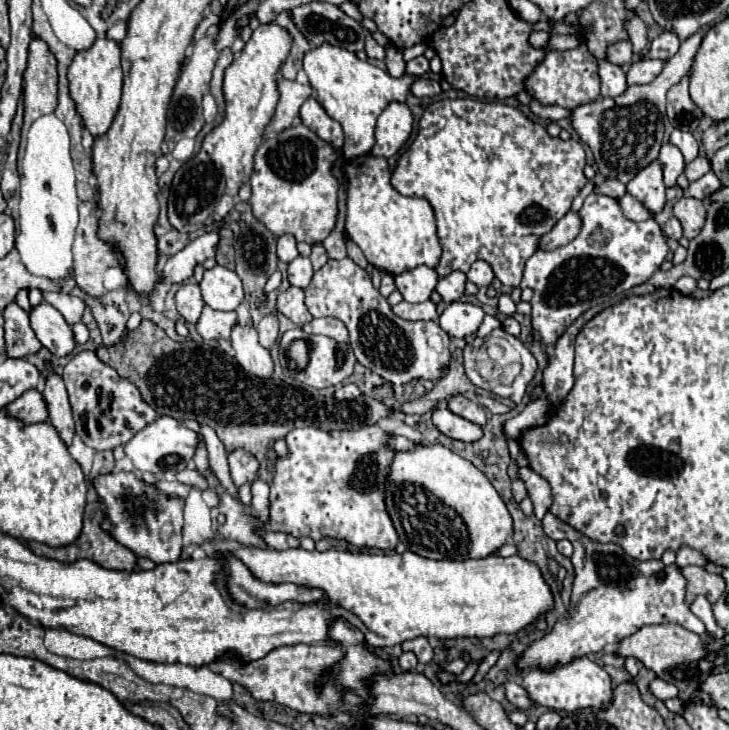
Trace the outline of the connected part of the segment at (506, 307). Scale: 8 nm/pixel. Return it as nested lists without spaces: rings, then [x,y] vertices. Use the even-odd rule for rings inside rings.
[[[502,293],[502,295],[498,297],[498,309],[500,309],[502,313],[506,313],[506,315],[514,315],[514,313],[516,313],[516,303],[512,301],[512,297],[510,297],[508,293]]]

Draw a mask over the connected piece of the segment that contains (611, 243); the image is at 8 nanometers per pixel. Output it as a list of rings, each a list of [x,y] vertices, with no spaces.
[[[590,193],[584,199],[584,205],[578,211],[578,215],[580,215],[582,227],[580,227],[580,233],[574,241],[570,241],[568,245],[558,247],[554,251],[536,251],[526,261],[526,267],[524,267],[524,277],[522,277],[520,287],[530,287],[534,291],[534,297],[530,301],[532,329],[542,337],[544,345],[554,343],[564,333],[564,329],[576,317],[580,317],[584,311],[588,311],[590,307],[600,305],[600,303],[608,303],[612,297],[628,291],[630,287],[648,281],[660,269],[660,265],[668,253],[666,237],[654,219],[646,219],[640,223],[626,219],[620,211],[618,201],[608,195]]]

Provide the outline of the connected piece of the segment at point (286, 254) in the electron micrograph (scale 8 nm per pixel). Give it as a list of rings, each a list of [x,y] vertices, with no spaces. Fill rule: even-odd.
[[[282,235],[278,239],[278,259],[284,263],[290,263],[296,257],[298,257],[298,249],[296,249],[294,235]]]

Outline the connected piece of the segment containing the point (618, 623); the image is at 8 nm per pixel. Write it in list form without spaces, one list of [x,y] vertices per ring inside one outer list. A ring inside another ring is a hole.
[[[546,513],[546,517],[542,519],[542,527],[552,539],[568,539],[574,545],[572,565],[576,571],[576,579],[568,613],[556,621],[550,633],[534,641],[524,651],[520,667],[552,669],[556,663],[568,663],[576,657],[598,653],[604,649],[604,645],[626,639],[628,635],[650,623],[678,623],[694,633],[706,631],[704,623],[688,609],[688,603],[684,599],[686,579],[684,575],[680,575],[678,565],[664,565],[660,559],[632,559],[622,549],[616,549],[614,543],[604,545],[592,541],[552,513]],[[666,593],[672,595],[672,605],[666,605],[662,601]]]

